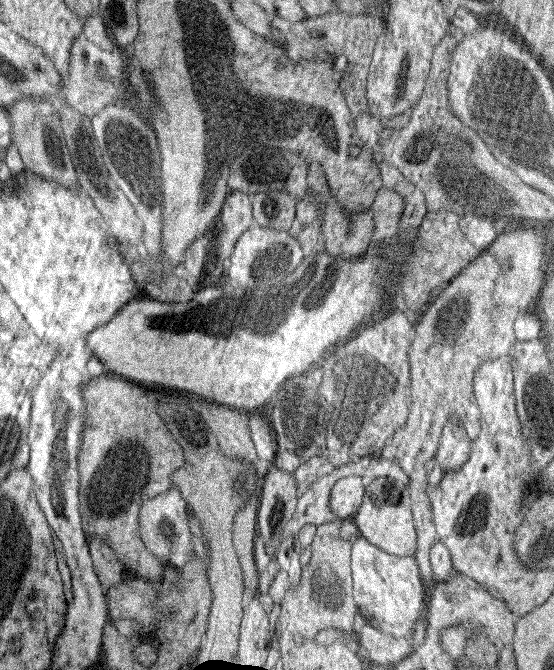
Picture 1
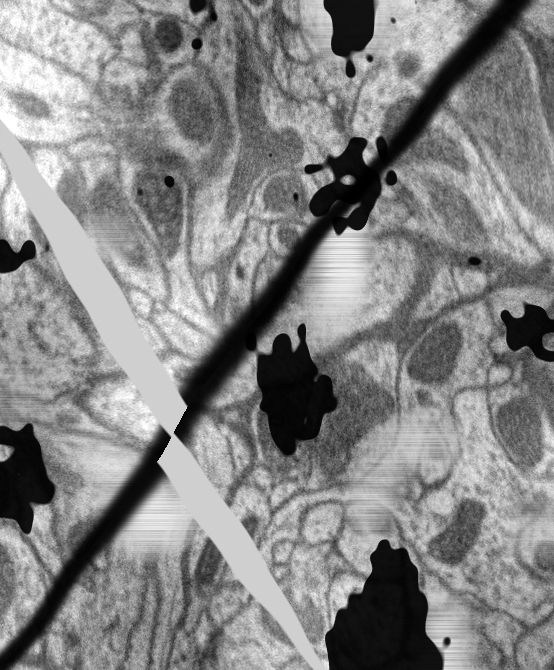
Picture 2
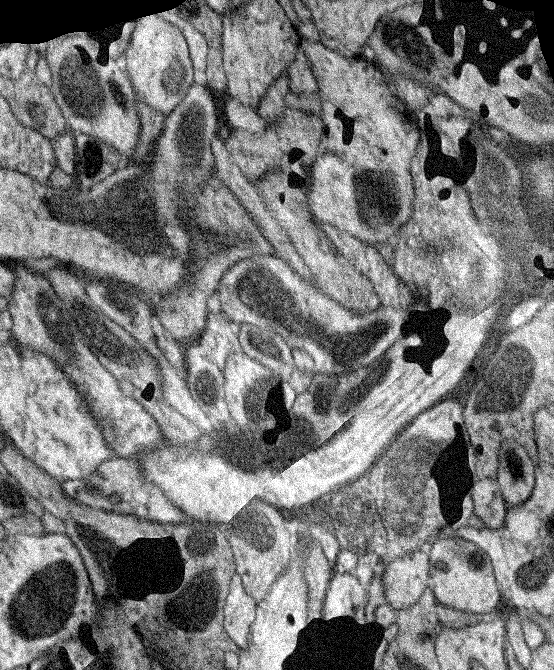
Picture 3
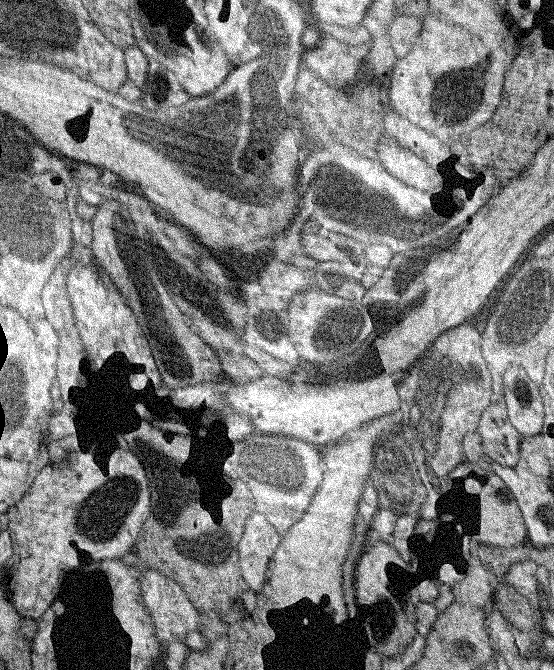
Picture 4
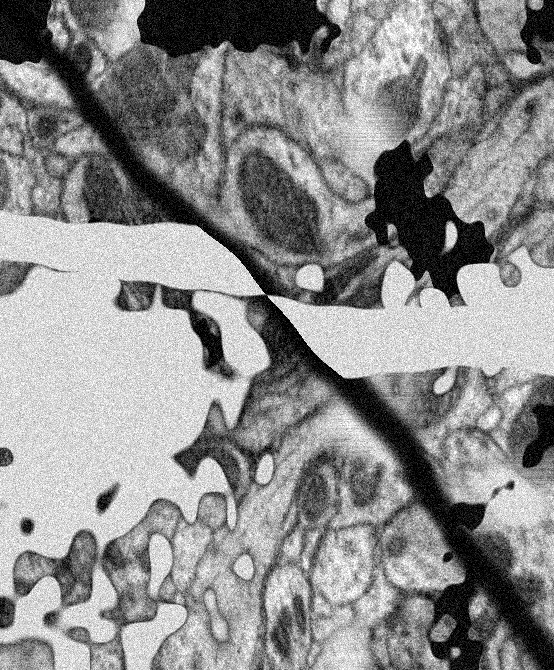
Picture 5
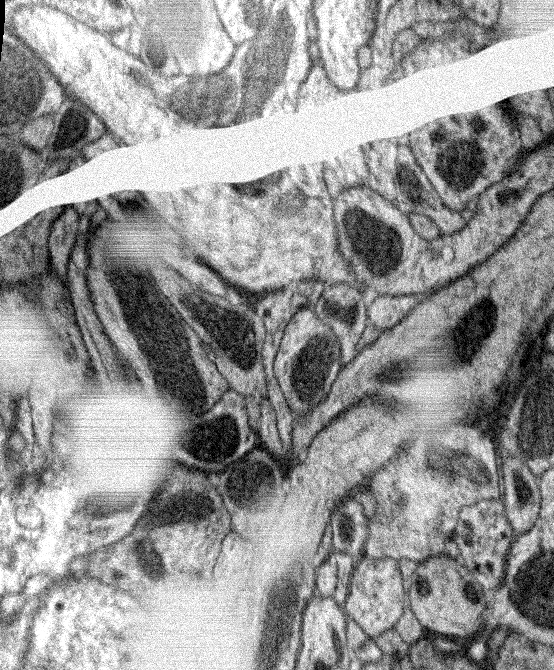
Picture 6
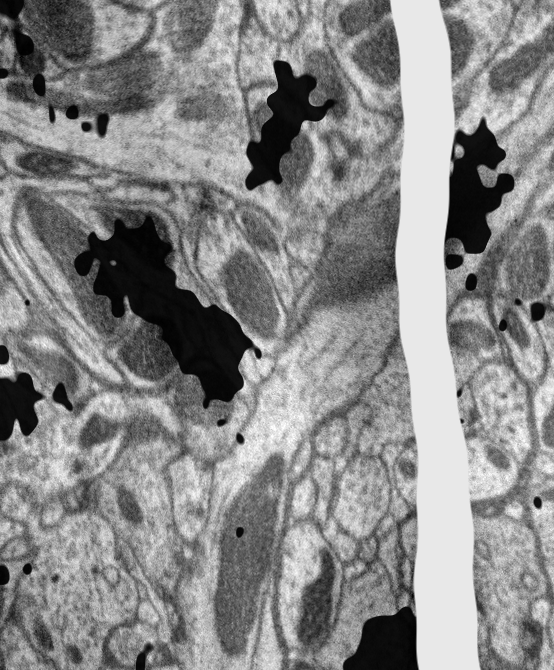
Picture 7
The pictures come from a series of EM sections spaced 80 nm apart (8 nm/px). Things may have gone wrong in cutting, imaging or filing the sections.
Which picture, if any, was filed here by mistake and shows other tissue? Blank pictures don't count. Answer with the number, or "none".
none

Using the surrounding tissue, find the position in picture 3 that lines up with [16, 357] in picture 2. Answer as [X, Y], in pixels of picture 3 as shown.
[52, 440]

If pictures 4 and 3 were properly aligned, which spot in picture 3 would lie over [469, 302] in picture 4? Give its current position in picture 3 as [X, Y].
[450, 380]

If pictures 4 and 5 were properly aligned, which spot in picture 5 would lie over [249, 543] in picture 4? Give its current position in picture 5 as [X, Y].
[180, 545]

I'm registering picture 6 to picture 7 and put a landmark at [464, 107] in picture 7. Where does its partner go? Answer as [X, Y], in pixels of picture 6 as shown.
[477, 220]

